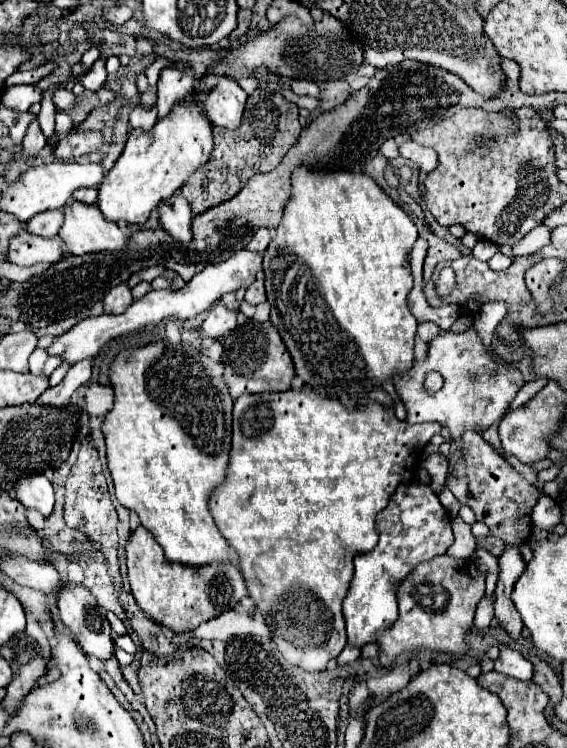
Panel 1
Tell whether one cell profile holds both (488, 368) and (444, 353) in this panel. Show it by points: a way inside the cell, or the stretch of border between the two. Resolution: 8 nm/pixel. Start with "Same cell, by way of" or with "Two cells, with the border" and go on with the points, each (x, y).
Same cell, by way of (485, 370)

